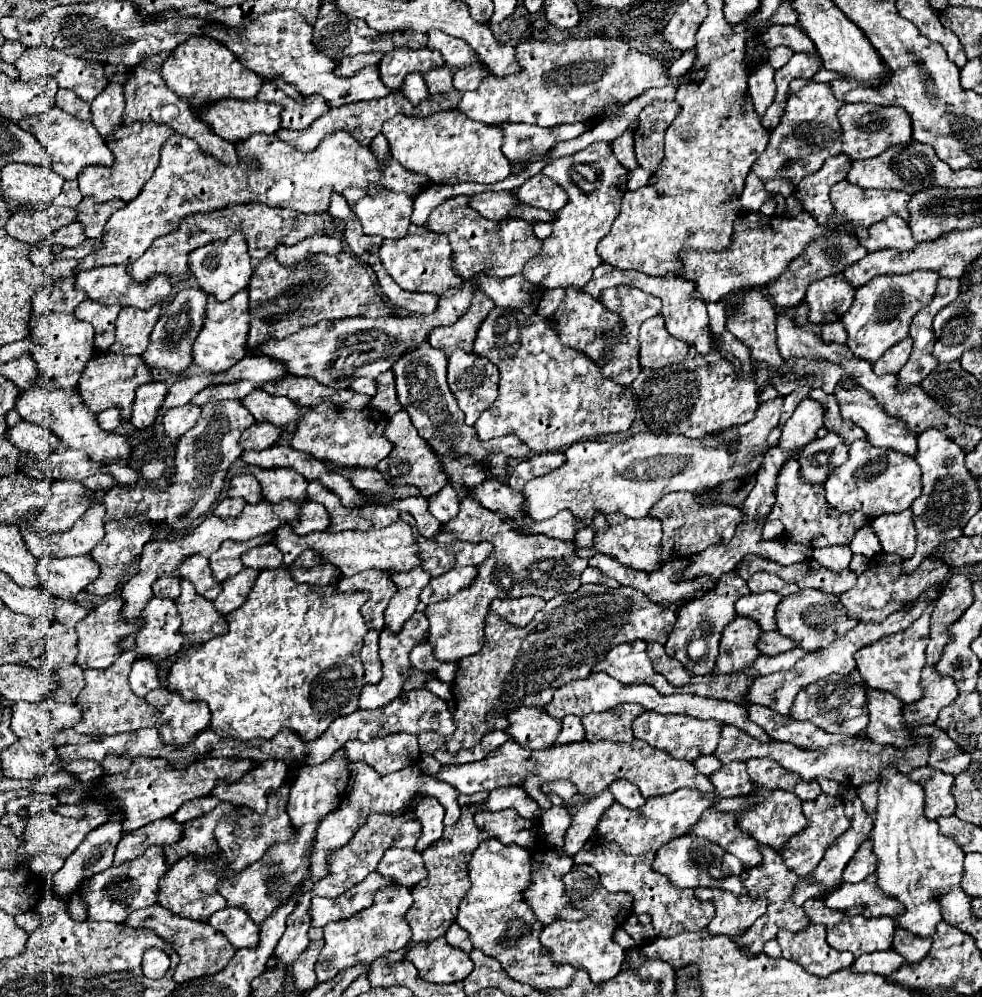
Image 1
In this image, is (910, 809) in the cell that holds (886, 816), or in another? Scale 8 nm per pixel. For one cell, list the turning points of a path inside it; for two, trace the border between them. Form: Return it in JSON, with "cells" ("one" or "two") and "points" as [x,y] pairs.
{"cells":"one","points":[[895,811]]}

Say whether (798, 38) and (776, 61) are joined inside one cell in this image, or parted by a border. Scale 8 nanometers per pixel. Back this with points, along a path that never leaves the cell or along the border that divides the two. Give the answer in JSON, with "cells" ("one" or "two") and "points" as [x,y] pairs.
{"cells":"two","points":[[770,49],[773,49],[774,47],[784,46],[786,47],[786,49],[790,50],[791,53]]}

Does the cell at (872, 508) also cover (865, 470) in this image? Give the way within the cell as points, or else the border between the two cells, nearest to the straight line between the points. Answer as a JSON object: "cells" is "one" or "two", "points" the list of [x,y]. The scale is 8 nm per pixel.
{"cells":"one","points":[[864,489]]}

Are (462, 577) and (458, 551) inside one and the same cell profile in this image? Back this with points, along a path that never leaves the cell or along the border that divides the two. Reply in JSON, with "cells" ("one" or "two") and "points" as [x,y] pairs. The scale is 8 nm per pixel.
{"cells":"two","points":[[432,577],[442,576],[443,574],[445,574],[445,572],[448,572],[449,570],[452,570],[456,567],[476,567]]}

